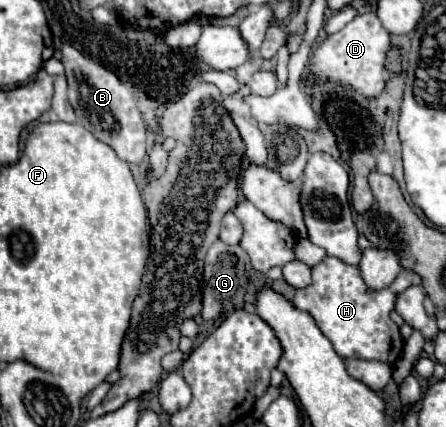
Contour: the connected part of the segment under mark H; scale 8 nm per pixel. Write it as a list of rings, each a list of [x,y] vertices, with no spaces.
[[[324,257],[324,261],[312,269],[312,285],[298,289],[292,303],[296,309],[312,315],[318,329],[330,339],[342,359],[376,359],[386,365],[394,365],[402,353],[404,339],[398,325],[390,319],[390,311],[394,309],[396,295],[416,283],[420,283],[418,275],[404,269],[390,287],[370,291],[364,285],[358,267],[346,265],[334,257]]]

